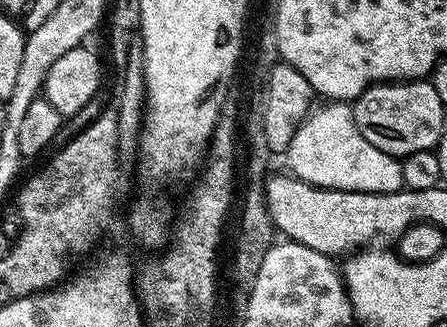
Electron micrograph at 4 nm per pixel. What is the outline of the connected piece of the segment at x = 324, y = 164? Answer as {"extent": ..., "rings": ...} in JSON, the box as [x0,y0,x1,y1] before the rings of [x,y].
{"extent":[287,102,405,192],"rings":[[[328,102],[325,105],[325,108],[317,107],[311,115],[299,121],[297,128],[300,129],[293,134],[292,141],[291,136],[287,141],[287,171],[315,188],[351,192],[401,191],[405,187],[403,163],[397,157],[378,150],[378,146],[370,146],[370,142],[362,138],[347,103]]]}

